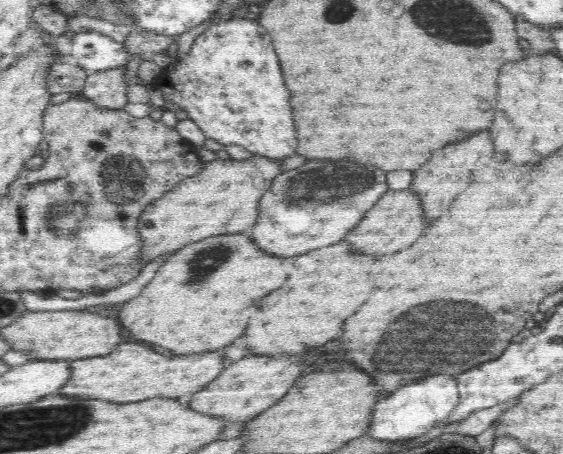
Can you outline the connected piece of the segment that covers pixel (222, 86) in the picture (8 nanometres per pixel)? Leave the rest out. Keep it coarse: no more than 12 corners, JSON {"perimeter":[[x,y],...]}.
{"perimeter":[[258,21],[200,34],[151,83],[206,134],[296,153],[276,49]]}

